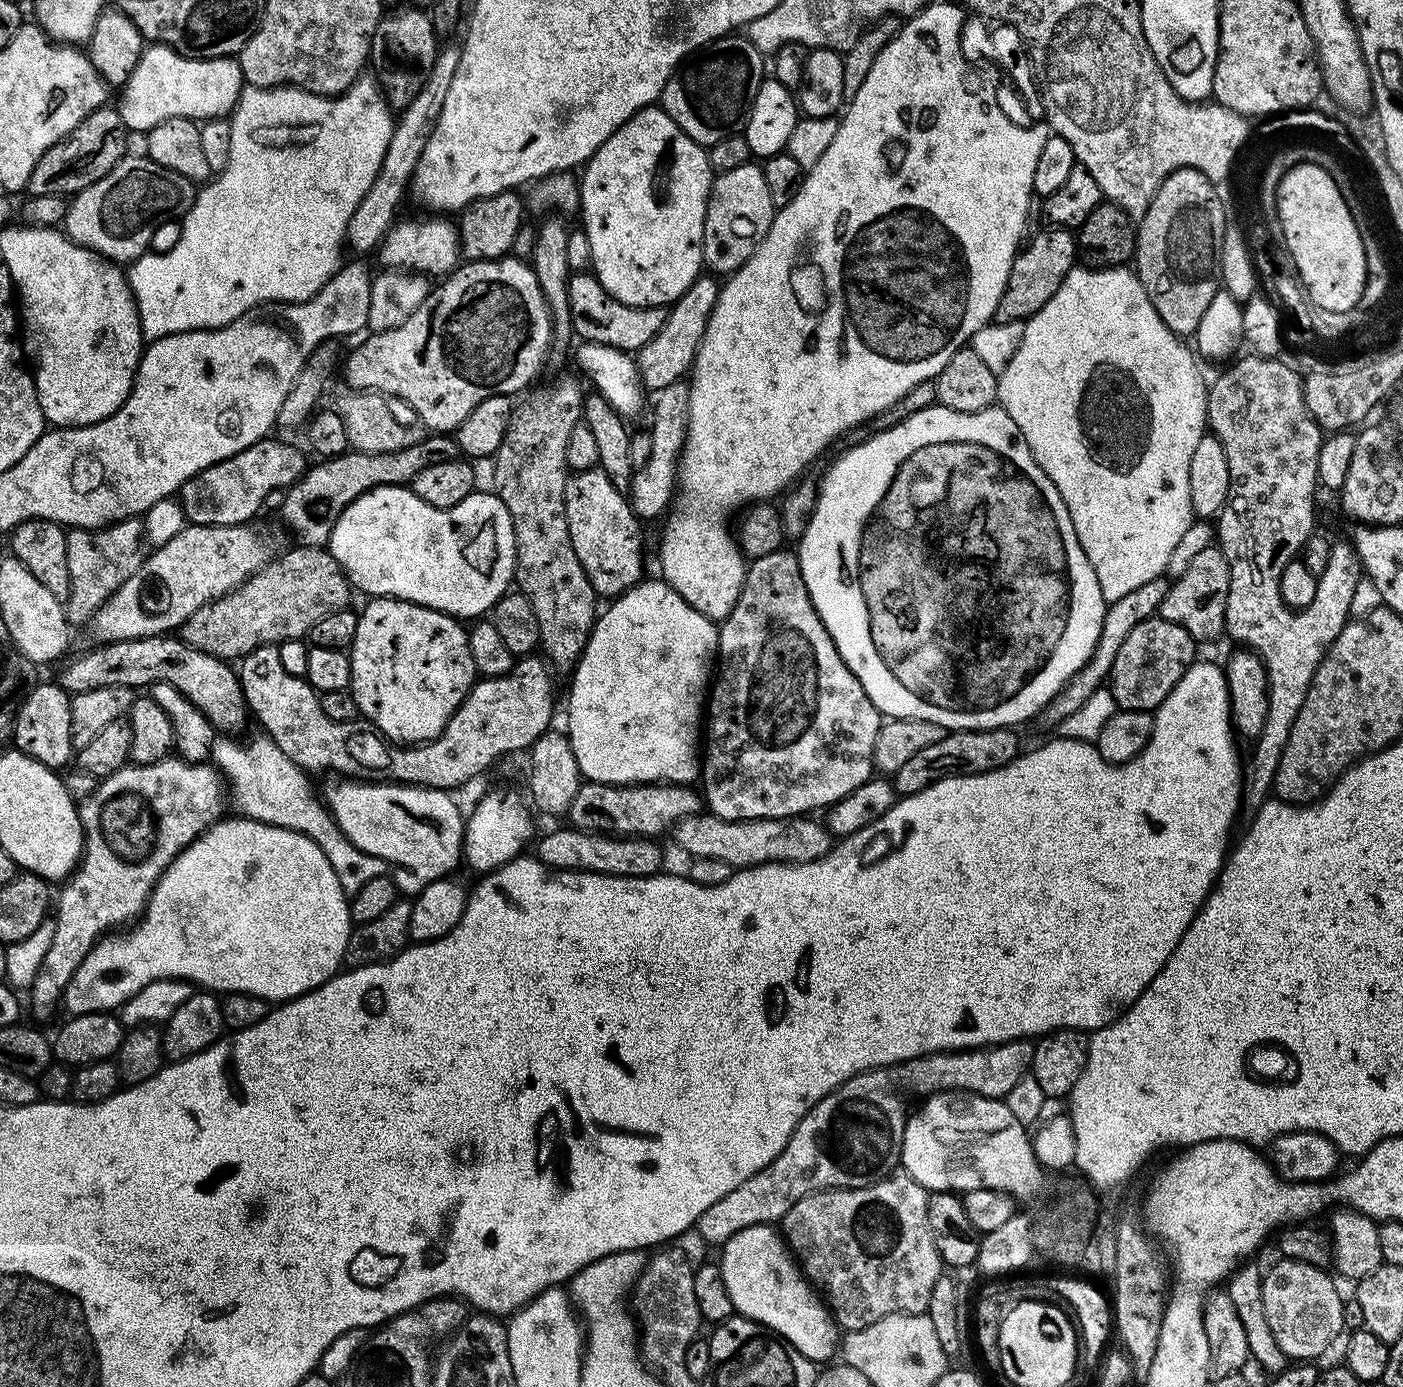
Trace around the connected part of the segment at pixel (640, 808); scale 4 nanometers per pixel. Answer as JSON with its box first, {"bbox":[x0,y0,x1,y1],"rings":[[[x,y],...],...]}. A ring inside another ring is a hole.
{"bbox":[566,780,701,838],"rings":[[[590,780],[581,783],[578,794],[574,794],[574,802],[566,813],[566,820],[571,827],[579,828],[582,832],[660,838],[664,831],[674,829],[684,817],[696,815],[701,808],[701,793],[692,786],[683,784],[599,784]]]}

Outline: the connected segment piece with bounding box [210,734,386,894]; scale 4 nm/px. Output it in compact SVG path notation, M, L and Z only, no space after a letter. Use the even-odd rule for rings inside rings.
M220 734L212 741L210 753L211 763L217 772L224 777L230 796L236 799L240 807L241 817L257 820L270 826L278 826L286 830L294 830L306 838L310 838L326 854L326 862L334 866L334 874L338 874L338 882L342 882L342 890L346 893L357 892L371 882L373 878L385 875L386 863L382 858L374 858L358 846L354 846L342 834L336 825L336 819L328 811L323 799L312 793L308 782L309 775L305 769L299 768L267 734L259 734L248 745L232 740L231 735Z

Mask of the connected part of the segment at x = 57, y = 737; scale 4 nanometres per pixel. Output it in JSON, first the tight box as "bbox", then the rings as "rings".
{"bbox":[12,683,74,769],"rings":[[[37,683],[36,689],[21,702],[20,709],[16,711],[16,724],[12,727],[15,751],[25,752],[27,756],[42,762],[47,768],[67,769],[74,760],[70,738],[71,705],[72,696],[65,688],[61,688],[59,683]]]}

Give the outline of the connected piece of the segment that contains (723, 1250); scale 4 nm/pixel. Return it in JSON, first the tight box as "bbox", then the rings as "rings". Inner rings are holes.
{"bbox":[718,1224,842,1366],"rings":[[[759,1224],[746,1226],[734,1234],[734,1238],[727,1240],[719,1249],[718,1263],[722,1270],[722,1282],[726,1282],[726,1290],[730,1293],[730,1302],[739,1315],[750,1318],[759,1324],[765,1324],[771,1332],[789,1340],[800,1353],[820,1366],[831,1361],[832,1355],[839,1353],[842,1348],[842,1332],[827,1304],[818,1295],[815,1288],[808,1282],[808,1277],[800,1271],[799,1263],[792,1255],[783,1235],[773,1225]]]}

